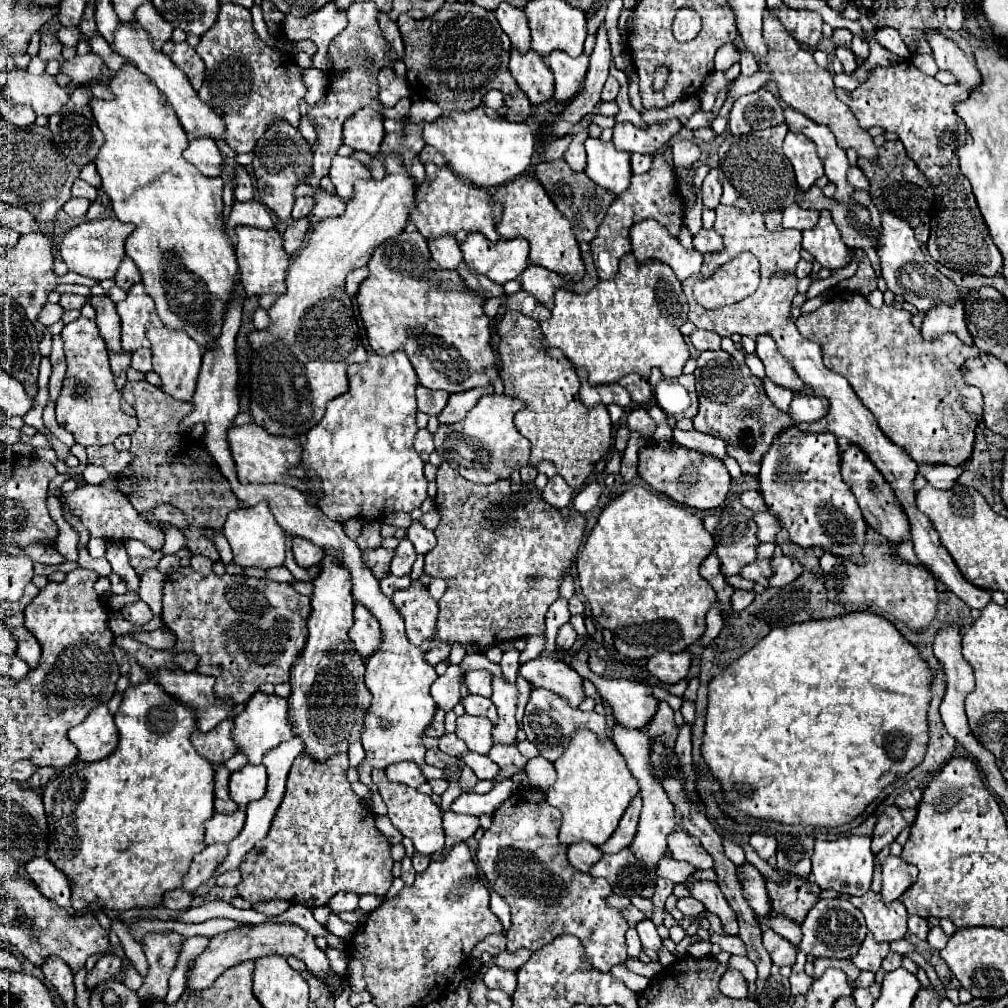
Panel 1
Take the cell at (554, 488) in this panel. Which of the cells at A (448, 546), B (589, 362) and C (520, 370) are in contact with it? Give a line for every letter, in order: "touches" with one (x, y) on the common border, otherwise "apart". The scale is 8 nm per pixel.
A: touches (549, 503)
B: apart
C: touches (566, 482)

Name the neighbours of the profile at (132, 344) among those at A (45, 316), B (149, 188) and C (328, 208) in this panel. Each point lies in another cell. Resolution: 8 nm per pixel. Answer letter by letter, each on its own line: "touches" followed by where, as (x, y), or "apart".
A: apart
B: touches (153, 302)
C: apart

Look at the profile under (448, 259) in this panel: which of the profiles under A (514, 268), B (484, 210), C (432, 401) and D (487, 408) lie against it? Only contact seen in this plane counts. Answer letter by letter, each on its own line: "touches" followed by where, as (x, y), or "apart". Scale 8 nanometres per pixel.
A: touches (461, 252)
B: touches (440, 235)
C: apart
D: apart

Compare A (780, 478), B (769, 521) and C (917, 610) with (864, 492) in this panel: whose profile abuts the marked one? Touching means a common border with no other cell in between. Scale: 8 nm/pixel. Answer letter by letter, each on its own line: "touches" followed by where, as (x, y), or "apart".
A: touches (851, 491)
B: apart
C: touches (882, 535)

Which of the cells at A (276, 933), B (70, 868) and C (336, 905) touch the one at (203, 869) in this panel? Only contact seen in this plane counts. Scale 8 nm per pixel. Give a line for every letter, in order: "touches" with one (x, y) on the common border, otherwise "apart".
A: apart
B: touches (190, 865)
C: apart

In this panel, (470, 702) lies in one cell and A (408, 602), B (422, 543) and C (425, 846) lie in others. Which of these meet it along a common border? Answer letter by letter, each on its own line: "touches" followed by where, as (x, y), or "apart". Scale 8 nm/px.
A: apart
B: apart
C: apart

